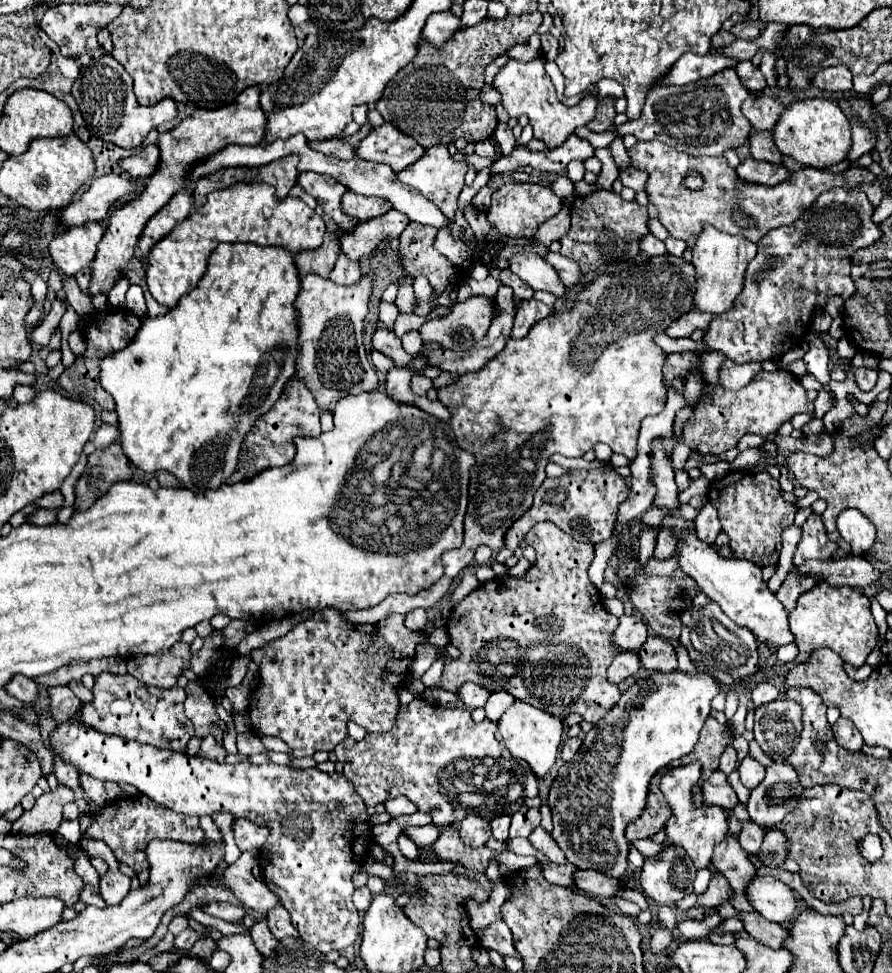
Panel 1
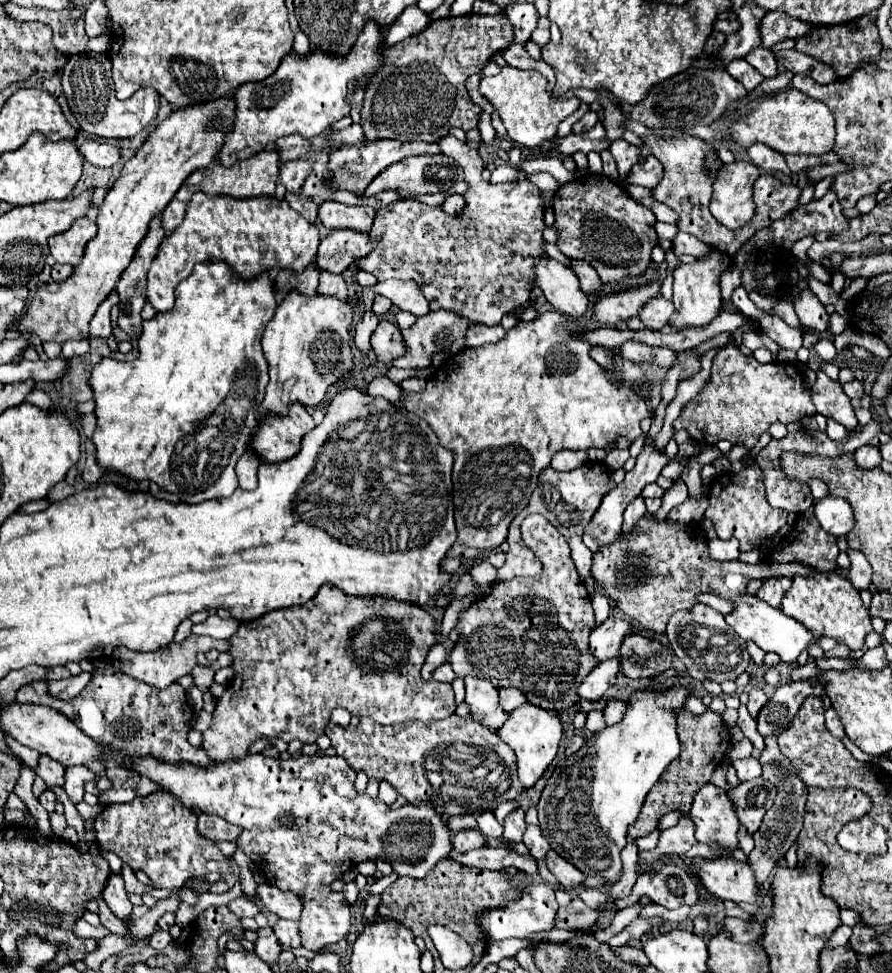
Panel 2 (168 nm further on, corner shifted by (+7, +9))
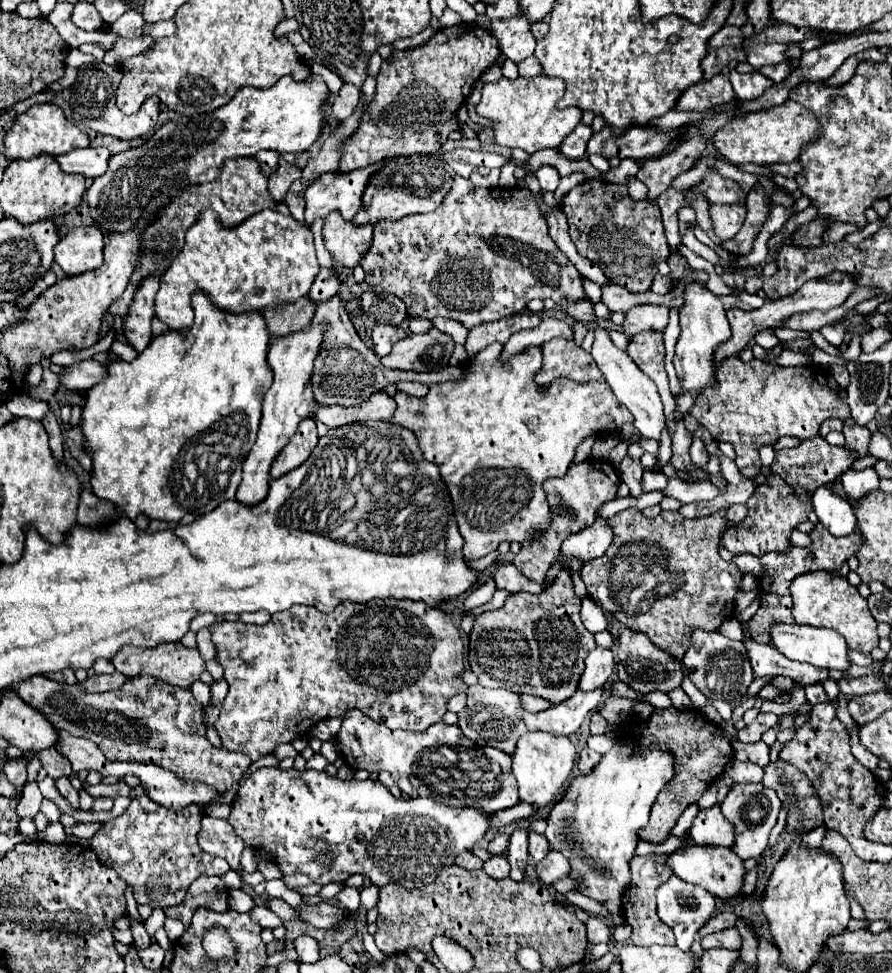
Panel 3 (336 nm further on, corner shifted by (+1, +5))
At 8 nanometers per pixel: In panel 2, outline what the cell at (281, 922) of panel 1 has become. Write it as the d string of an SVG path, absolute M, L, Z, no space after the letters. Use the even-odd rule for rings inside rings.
M279 919L279 923L273 927L277 939L285 945L285 947L301 947L301 937L299 937L299 923L287 921L287 919Z

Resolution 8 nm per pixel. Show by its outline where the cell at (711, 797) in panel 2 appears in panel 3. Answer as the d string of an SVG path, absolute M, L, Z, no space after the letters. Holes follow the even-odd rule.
M719 805L701 809L697 813L697 817L693 819L689 835L699 845L731 847L731 843L735 841L735 831L733 831L731 823L727 823L727 819L723 819Z

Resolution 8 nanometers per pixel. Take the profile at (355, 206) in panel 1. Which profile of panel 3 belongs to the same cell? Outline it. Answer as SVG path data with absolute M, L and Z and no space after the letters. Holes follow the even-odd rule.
M331 211L325 217L323 241L335 261L345 267L355 267L367 253L373 239L371 223L355 227L353 221L345 221L339 211Z

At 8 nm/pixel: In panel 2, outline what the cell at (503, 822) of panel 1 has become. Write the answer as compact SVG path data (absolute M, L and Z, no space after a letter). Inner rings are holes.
M481 813L479 815L479 831L489 839L499 839L503 835L503 827L495 819L493 813Z

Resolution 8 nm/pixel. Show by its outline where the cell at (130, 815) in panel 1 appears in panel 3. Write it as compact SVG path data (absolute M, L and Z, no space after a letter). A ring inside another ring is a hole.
M143 795L133 799L123 815L103 823L91 839L91 849L103 865L115 869L117 875L133 887L139 905L147 903L161 909L173 907L183 901L189 885L201 875L223 875L229 871L227 861L207 855L197 845L195 835L201 817L203 809L195 803L183 807L183 811L167 811L167 807L159 807L159 803Z

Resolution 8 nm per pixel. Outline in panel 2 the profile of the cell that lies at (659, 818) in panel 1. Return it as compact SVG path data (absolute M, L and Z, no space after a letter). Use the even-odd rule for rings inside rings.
M681 711L677 715L677 737L681 743L681 755L669 765L669 771L655 783L655 787L649 791L639 819L629 827L629 837L645 837L653 833L659 825L659 819L669 811L685 811L689 813L689 807L693 803L693 795L709 781L711 773L719 765L717 761L723 761L727 755L727 747L731 743L729 729L723 725L721 717L713 711L705 711L703 715L693 715L689 711Z

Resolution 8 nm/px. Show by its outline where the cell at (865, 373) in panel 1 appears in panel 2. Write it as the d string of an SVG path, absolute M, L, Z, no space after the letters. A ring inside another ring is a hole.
M853 381L853 383L845 383L843 385L843 391L849 399L859 399L865 395L865 387L861 385L861 381Z

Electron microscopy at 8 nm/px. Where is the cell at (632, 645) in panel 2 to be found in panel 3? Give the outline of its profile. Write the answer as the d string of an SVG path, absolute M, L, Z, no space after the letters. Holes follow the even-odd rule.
M623 629L619 637L619 647L617 647L617 673L619 679L627 685L631 685L637 691L649 693L649 691L665 691L669 693L671 689L681 685L683 673L677 663L677 659L665 651L659 651L647 635L631 629Z

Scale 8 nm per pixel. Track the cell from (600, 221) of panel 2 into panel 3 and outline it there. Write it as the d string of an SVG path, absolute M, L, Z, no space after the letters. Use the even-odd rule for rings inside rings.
M587 179L563 197L561 211L569 221L571 241L579 255L599 265L611 283L625 287L629 293L649 291L657 275L657 265L667 261L671 253L657 203L649 199L633 201L623 185Z

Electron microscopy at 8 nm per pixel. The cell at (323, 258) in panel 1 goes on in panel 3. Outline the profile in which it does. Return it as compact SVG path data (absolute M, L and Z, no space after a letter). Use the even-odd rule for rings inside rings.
M309 297L297 299L295 303L283 303L283 307L267 307L267 311L263 311L269 333L273 337L305 329L311 323L313 315L315 303L311 303Z

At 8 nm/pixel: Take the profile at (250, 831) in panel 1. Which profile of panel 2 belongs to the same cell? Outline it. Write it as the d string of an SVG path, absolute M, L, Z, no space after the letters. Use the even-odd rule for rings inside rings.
M201 813L197 821L197 831L201 837L219 843L219 841L235 841L237 835L241 833L241 827L225 823L223 819L217 819L217 815Z

